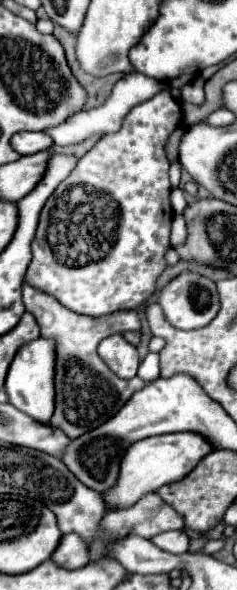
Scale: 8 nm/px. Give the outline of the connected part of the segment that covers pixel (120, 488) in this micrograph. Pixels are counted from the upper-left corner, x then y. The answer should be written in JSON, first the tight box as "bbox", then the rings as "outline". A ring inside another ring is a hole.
{"bbox":[102,434,212,510],"outline":[[[164,434],[164,436],[152,436],[144,438],[140,442],[134,442],[124,452],[124,458],[120,460],[120,474],[114,486],[110,486],[102,498],[108,506],[108,510],[128,508],[136,504],[142,494],[156,492],[164,484],[172,484],[178,478],[184,478],[208,452],[212,452],[212,446],[200,436],[200,434]]]}

